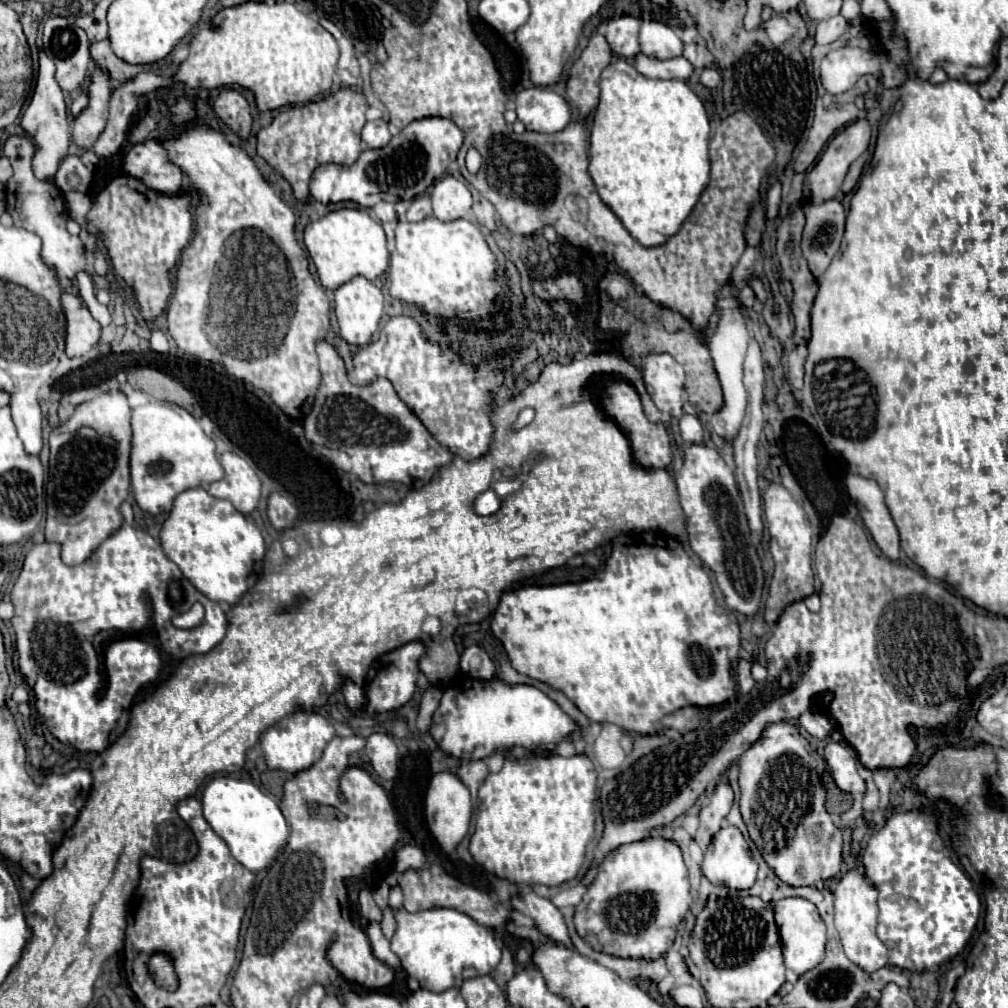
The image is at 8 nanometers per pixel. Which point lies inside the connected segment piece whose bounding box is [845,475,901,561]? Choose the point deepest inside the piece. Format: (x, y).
(869, 498)

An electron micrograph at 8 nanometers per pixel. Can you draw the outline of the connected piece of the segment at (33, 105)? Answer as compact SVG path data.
M41 53L37 87L35 87L35 93L33 93L33 99L27 107L27 111L21 117L21 127L23 127L25 135L29 135L37 147L35 157L33 157L33 171L35 171L35 177L39 177L41 181L55 181L55 173L57 173L63 157L69 153L69 141L71 141L71 127L67 121L63 93L53 75L55 75L53 61L47 59L45 53Z

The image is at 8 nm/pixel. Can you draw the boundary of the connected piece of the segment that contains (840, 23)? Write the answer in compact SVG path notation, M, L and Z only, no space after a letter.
M841 15L837 17L831 17L827 21L819 21L817 25L817 33L815 33L815 41L817 45L827 45L827 43L833 43L837 41L849 27L849 21Z

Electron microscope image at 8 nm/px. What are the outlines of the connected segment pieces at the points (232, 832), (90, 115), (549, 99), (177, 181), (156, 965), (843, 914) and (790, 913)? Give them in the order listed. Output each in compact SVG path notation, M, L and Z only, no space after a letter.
M215 777L203 791L203 813L205 813L207 823L213 827L213 831L227 843L231 855L253 873L271 867L271 863L277 857L277 851L285 845L285 841L289 837L289 825L277 805L277 801L273 797L265 795L251 781L241 781L241 779L231 779L231 777Z
M95 67L95 71L87 75L83 91L87 93L89 103L73 121L73 141L81 149L93 149L95 141L107 127L113 79L107 71Z
M531 87L517 95L517 117L525 123L529 131L539 133L557 133L565 129L573 121L571 103L547 89L547 87Z
M157 141L135 145L125 157L125 173L163 195L177 195L185 189L181 169L169 163L163 145Z
M157 953L151 957L149 961L149 969L155 977L155 981L167 989L175 989L177 987L177 977L173 973L173 961L171 957L163 955L163 953Z
M851 869L845 877L841 877L835 883L833 899L835 899L835 927L839 931L847 957L855 965L859 965L865 973L875 973L883 969L887 965L887 947L879 941L875 933L877 919L879 919L875 887L869 885L865 875L861 875L857 869Z
M799 897L781 899L775 907L775 921L779 927L781 941L783 941L785 967L797 975L803 975L803 973L815 969L815 965L819 965L825 957L825 925L823 925L823 919L819 917L819 911L815 909L815 905L807 899L799 899Z

